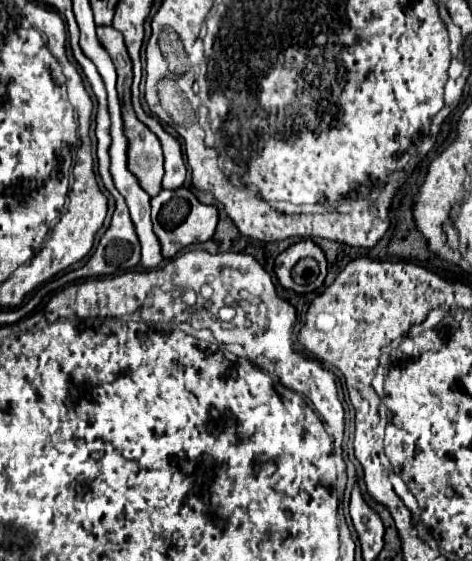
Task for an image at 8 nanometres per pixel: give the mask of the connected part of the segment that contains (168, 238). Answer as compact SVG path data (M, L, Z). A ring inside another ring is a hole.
M180 187L176 191L166 191L162 189L152 201L152 223L154 223L154 233L160 241L162 255L166 259L174 257L180 249L194 245L194 243L204 243L214 235L216 223L218 223L218 211L212 205L202 205L194 193L186 187Z

